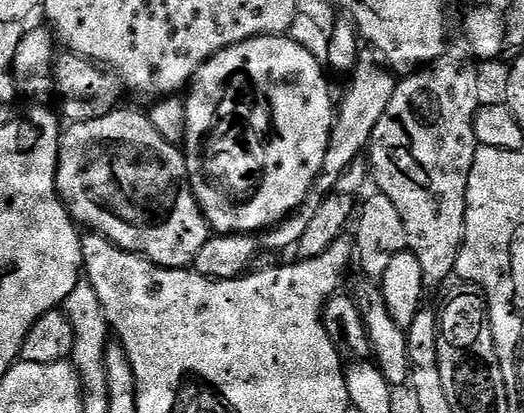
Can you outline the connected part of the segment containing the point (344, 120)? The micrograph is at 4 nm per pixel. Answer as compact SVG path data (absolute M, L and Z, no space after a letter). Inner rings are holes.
M361 60L356 63L356 68L351 75L352 84L348 88L344 99L339 99L338 109L334 114L334 125L330 144L326 148L326 160L322 162L322 172L312 185L312 191L308 193L306 200L287 218L280 221L279 226L273 226L271 230L265 230L259 237L250 234L225 234L221 236L209 237L206 244L198 252L194 269L196 273L204 278L214 278L216 280L230 280L239 278L249 269L251 262L257 261L262 247L268 252L276 250L288 250L299 247L303 234L310 220L318 213L318 208L322 200L336 189L338 180L342 180L344 173L355 164L361 161L362 155L367 151L371 141L374 127L378 125L378 120L382 120L386 107L390 105L390 100L396 91L397 75L389 67L379 61L367 62ZM260 238L260 242L259 239ZM248 266L248 267L247 267Z

